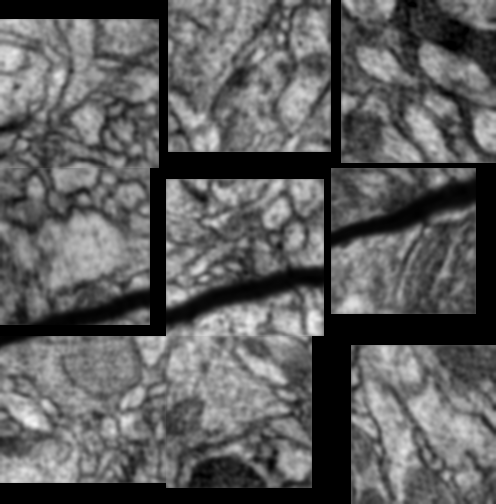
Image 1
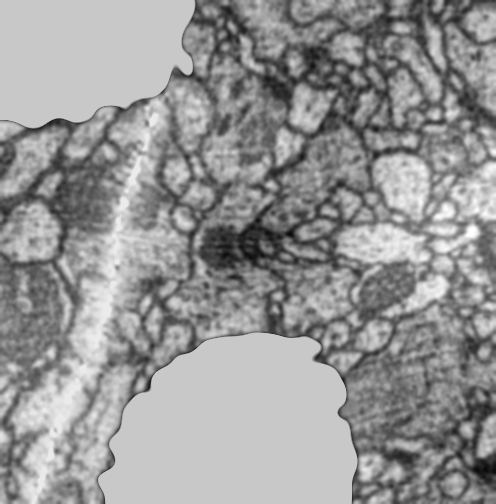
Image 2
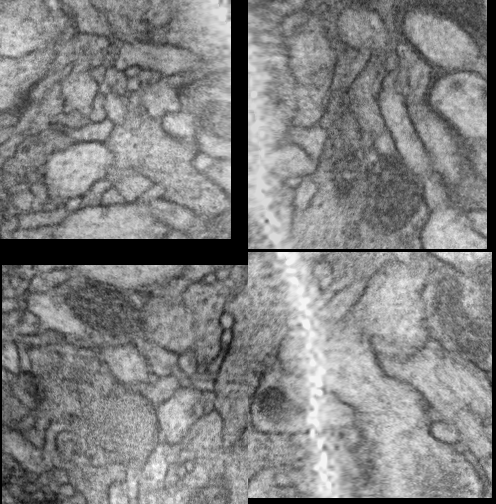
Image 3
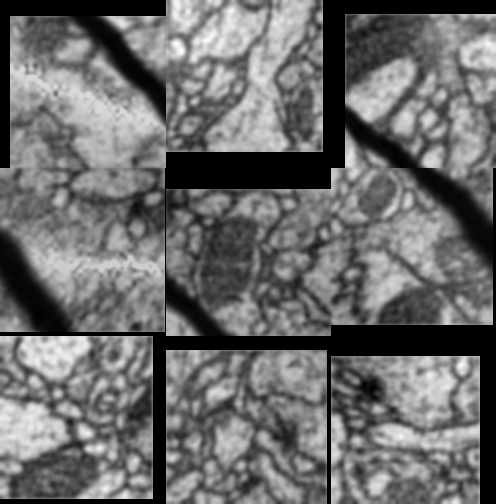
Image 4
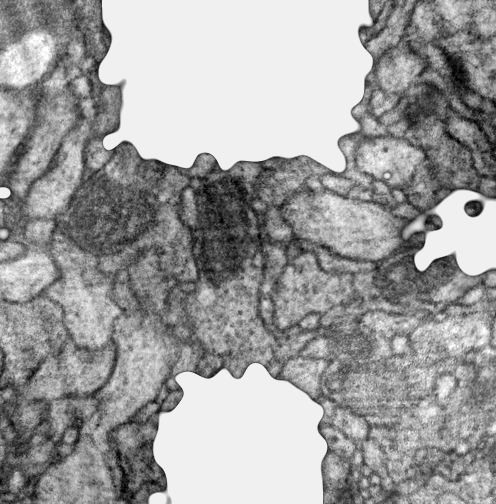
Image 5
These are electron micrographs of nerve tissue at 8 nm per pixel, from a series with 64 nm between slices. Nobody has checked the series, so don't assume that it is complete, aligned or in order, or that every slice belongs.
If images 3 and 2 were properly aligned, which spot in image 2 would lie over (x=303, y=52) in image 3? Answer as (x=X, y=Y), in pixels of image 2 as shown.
(x=199, y=61)

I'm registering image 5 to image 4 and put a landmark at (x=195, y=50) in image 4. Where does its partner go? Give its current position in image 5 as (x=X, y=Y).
(x=24, y=398)

